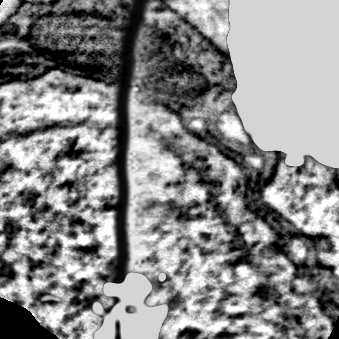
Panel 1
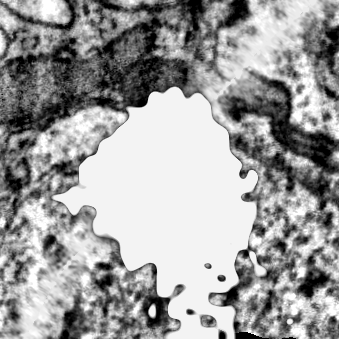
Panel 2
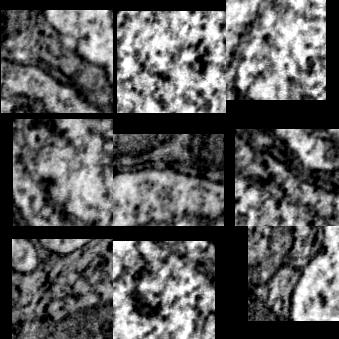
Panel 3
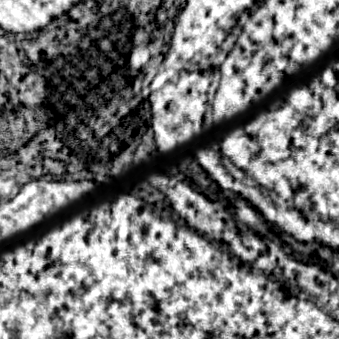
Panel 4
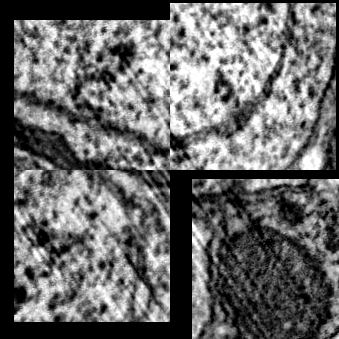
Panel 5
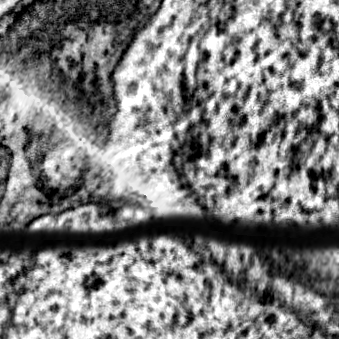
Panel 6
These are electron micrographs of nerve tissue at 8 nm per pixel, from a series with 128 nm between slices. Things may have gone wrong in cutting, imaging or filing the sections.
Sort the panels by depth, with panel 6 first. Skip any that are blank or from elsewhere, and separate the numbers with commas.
6, 5, 4, 3, 2, 1

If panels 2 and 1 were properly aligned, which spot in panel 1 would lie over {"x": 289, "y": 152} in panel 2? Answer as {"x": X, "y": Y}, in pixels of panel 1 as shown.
{"x": 231, "y": 216}

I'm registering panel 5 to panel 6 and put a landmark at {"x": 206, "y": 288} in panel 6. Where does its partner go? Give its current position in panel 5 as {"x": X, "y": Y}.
{"x": 111, "y": 91}

